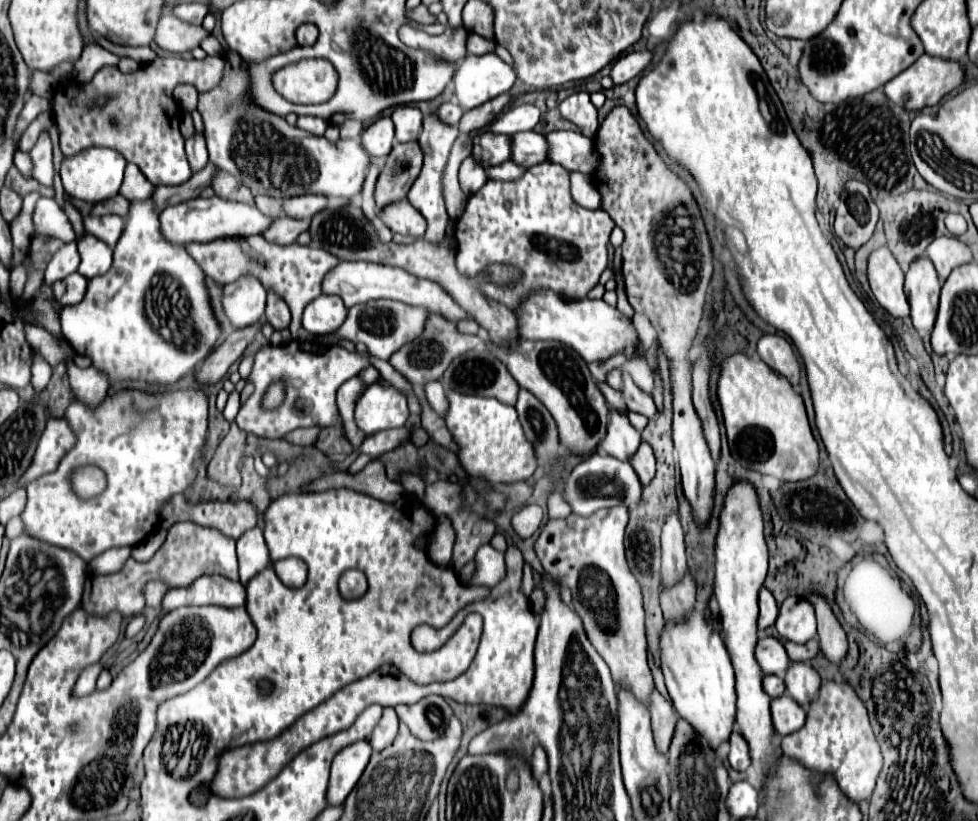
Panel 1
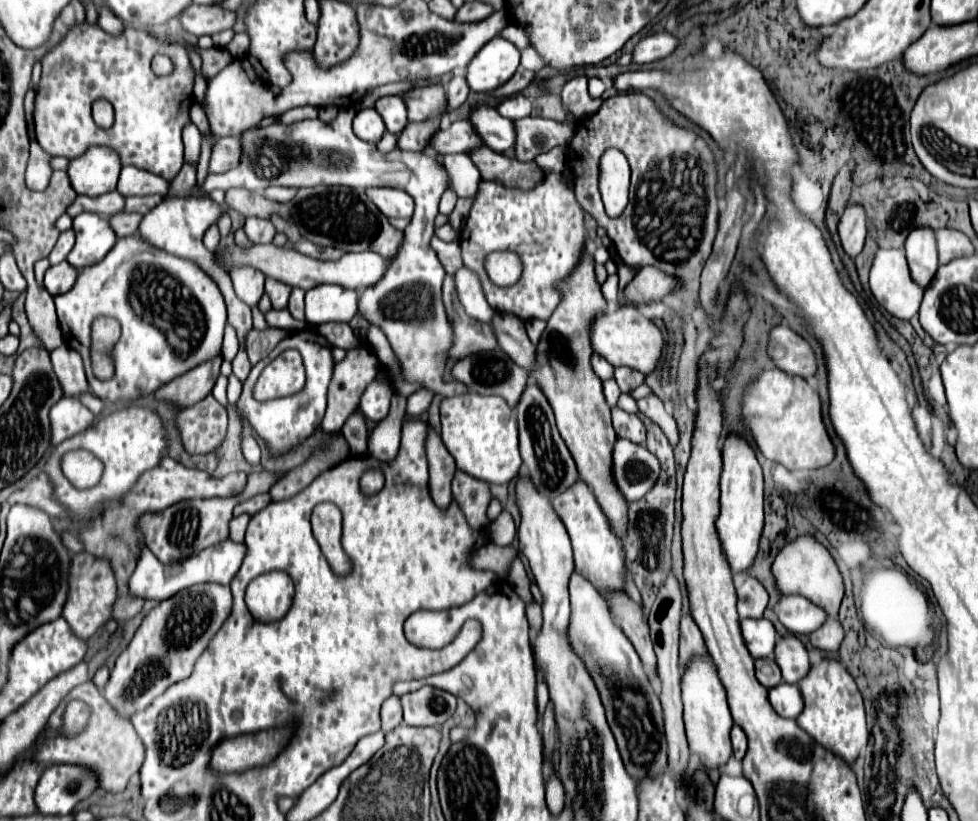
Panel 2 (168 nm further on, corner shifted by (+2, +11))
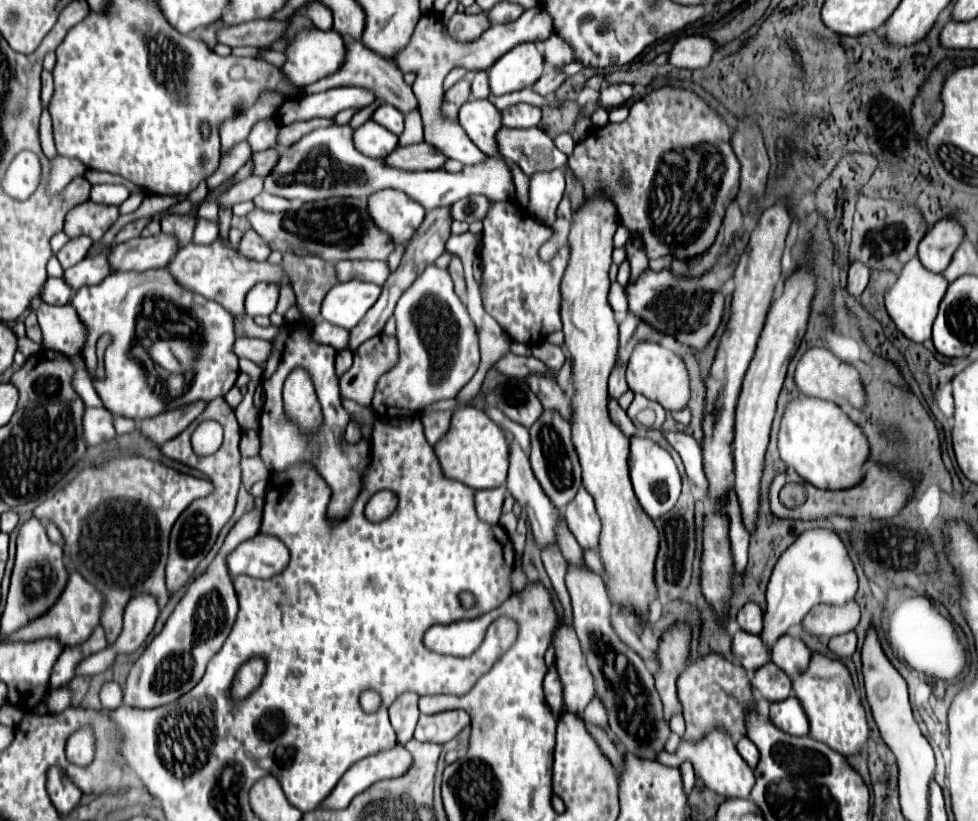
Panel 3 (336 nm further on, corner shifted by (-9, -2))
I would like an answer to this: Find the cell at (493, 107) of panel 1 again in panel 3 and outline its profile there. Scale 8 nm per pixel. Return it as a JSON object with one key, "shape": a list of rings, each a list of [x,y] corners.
{"shape":[[[550,70],[550,72],[546,72],[532,88],[534,88],[534,92],[538,92],[540,96],[548,96],[548,94],[552,94],[564,80],[566,80],[564,74]]]}

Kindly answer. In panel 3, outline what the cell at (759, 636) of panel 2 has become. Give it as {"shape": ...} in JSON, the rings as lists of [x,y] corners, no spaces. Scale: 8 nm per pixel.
{"shape":[[[738,630],[732,640],[732,648],[744,666],[744,670],[758,670],[760,666],[770,662],[772,648],[762,642],[762,636],[754,636],[750,632]]]}

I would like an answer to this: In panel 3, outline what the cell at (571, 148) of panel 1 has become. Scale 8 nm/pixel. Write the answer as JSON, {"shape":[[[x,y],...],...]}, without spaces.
{"shape":[[[502,128],[498,132],[498,146],[500,152],[516,162],[526,176],[542,170],[564,168],[568,162],[568,156],[560,152],[554,140],[540,128]]]}

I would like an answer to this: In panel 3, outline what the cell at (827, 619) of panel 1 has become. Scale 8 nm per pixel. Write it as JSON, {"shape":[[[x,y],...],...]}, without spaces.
{"shape":[[[814,528],[804,532],[776,562],[770,584],[768,584],[768,608],[764,614],[764,630],[762,640],[770,646],[778,642],[790,628],[798,626],[806,612],[814,608],[814,604],[830,604],[842,606],[854,600],[858,590],[858,580],[854,566],[850,562],[848,550],[842,540],[824,528]]]}

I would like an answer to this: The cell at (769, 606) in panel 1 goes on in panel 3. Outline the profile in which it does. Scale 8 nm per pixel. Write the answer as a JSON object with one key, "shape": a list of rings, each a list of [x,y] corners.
{"shape":[[[748,602],[740,612],[738,612],[738,624],[742,630],[750,634],[760,634],[764,628],[764,612],[756,602]]]}

